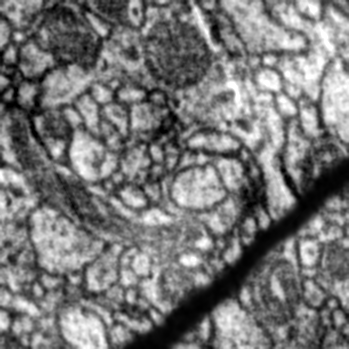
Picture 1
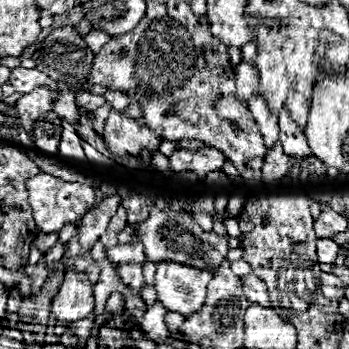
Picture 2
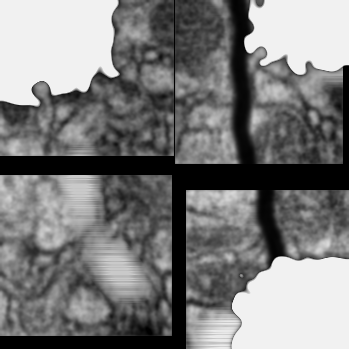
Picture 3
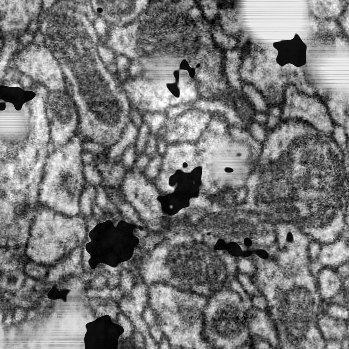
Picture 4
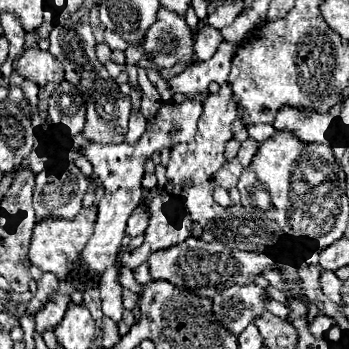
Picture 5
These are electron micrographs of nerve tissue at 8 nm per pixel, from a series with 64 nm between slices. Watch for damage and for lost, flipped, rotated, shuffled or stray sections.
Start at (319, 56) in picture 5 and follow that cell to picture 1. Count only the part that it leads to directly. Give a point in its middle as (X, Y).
(334, 37)

